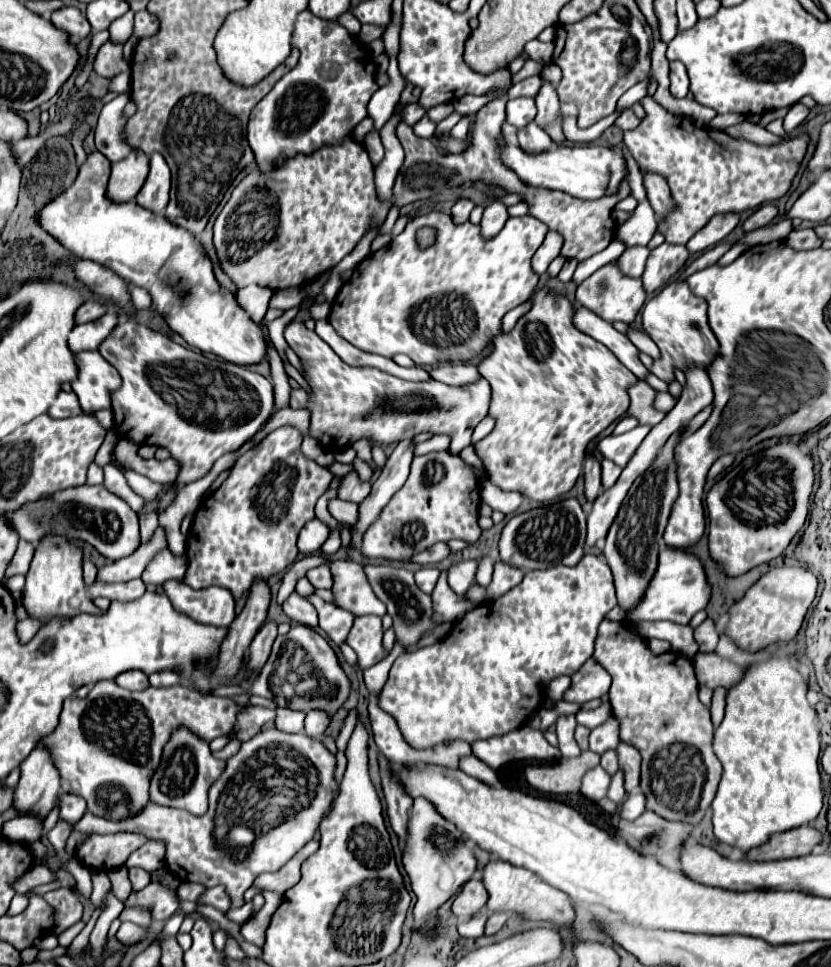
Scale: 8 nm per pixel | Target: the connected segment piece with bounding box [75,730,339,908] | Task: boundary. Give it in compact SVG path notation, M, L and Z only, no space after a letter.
M263 730L241 744L241 750L227 760L225 772L209 790L209 810L203 816L191 816L185 810L159 806L149 802L143 812L129 820L111 822L87 812L75 830L91 834L113 834L119 830L141 832L149 840L165 844L165 866L179 880L199 882L207 888L223 884L233 900L233 908L243 904L245 890L261 872L279 870L301 846L305 846L317 832L321 818L329 812L337 794L335 756L319 742L305 734L287 734L281 730Z

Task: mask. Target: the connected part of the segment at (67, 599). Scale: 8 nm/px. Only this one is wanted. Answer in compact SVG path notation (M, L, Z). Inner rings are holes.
M57 534L43 536L41 542L35 546L35 556L27 572L23 604L33 618L41 620L51 620L55 616L75 616L83 612L93 615L106 613L97 608L87 596L83 582L83 548L67 536L57 538Z

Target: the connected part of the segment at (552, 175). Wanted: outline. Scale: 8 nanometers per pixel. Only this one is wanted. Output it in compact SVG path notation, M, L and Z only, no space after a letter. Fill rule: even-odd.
M505 144L501 150L501 160L517 172L521 182L529 186L561 190L585 200L597 200L617 192L621 182L627 178L627 162L623 152L615 152L605 146L555 146L549 152L529 156L519 146Z

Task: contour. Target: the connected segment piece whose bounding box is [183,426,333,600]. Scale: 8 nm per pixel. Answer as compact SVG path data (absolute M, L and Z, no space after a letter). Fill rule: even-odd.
M297 428L273 430L253 450L245 452L221 488L203 500L187 536L185 584L191 588L223 586L239 600L255 580L267 582L295 562L297 536L315 518L317 498L329 490L333 480L333 474L305 458L299 446Z

